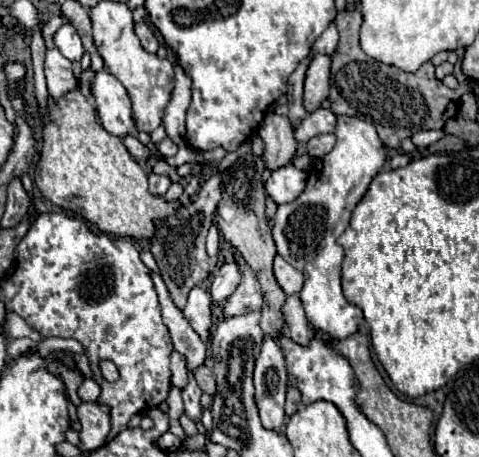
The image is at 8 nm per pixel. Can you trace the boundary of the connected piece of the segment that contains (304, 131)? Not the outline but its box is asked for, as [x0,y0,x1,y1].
[295,107,337,143]

